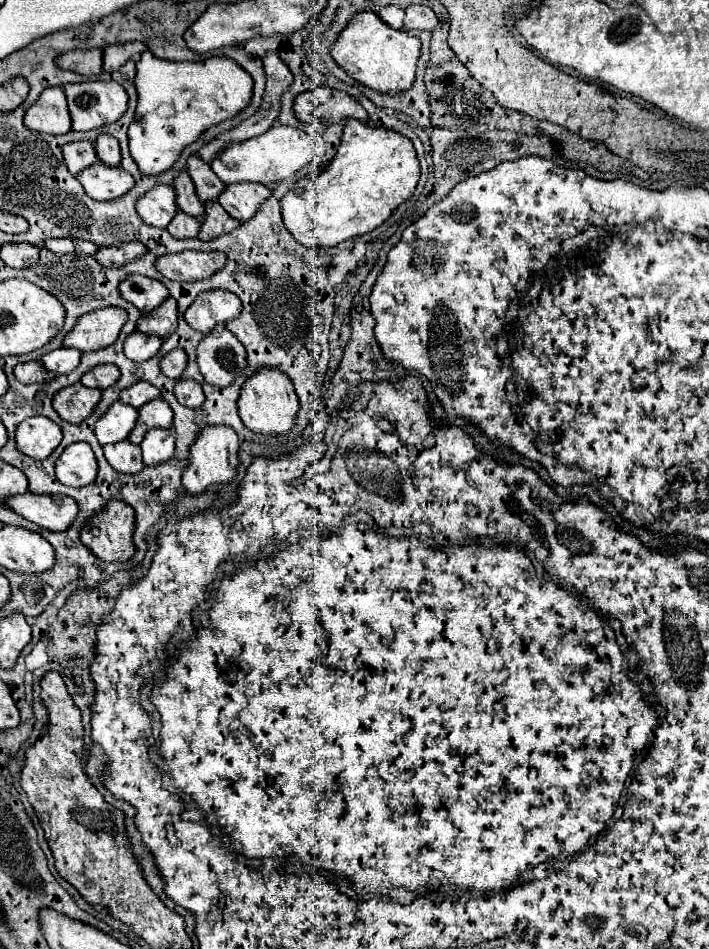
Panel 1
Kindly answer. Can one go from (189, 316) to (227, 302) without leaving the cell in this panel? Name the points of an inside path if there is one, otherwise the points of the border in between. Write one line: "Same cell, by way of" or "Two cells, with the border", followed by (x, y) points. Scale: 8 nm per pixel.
Same cell, by way of (209, 296)

